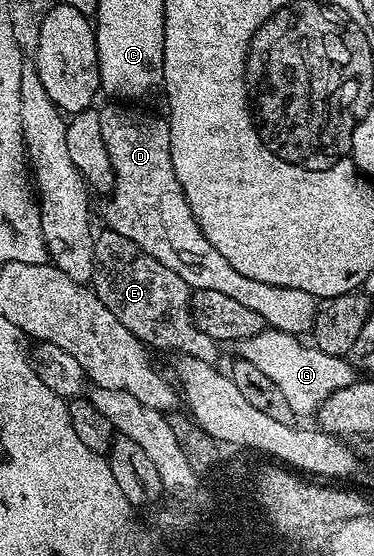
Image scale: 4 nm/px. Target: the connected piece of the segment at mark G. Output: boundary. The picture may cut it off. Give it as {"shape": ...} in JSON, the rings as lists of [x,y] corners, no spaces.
{"shape":[[[266,329],[255,333],[255,337],[241,339],[235,345],[235,351],[241,359],[246,359],[265,379],[270,379],[281,390],[285,398],[284,406],[294,416],[312,416],[335,393],[335,389],[343,389],[355,381],[353,367],[348,358],[339,355],[324,355],[318,347],[301,344],[296,335],[288,335],[282,331]]]}

